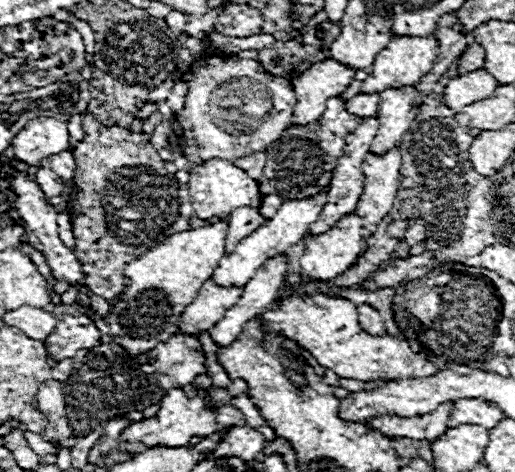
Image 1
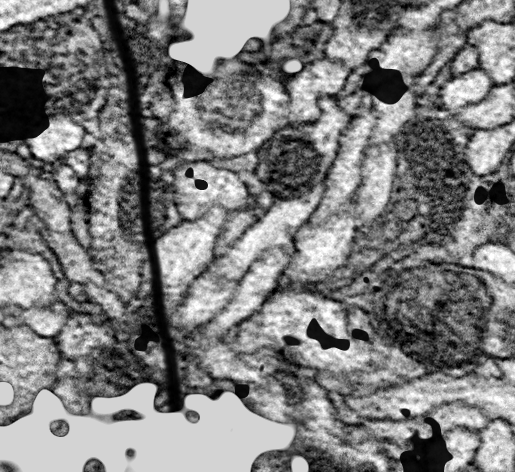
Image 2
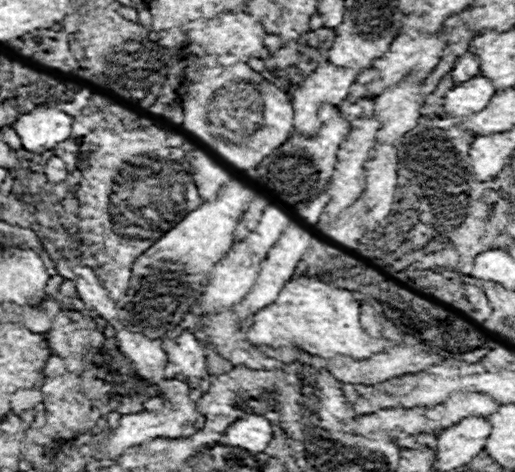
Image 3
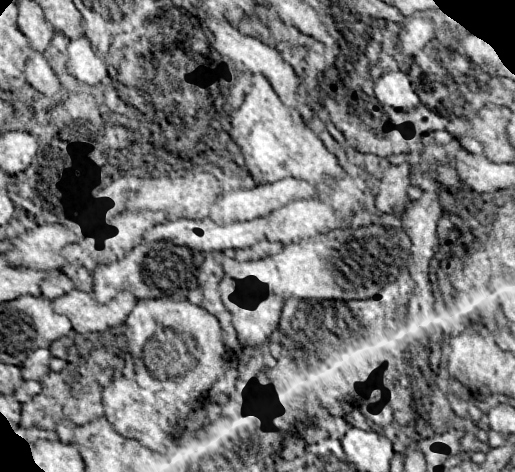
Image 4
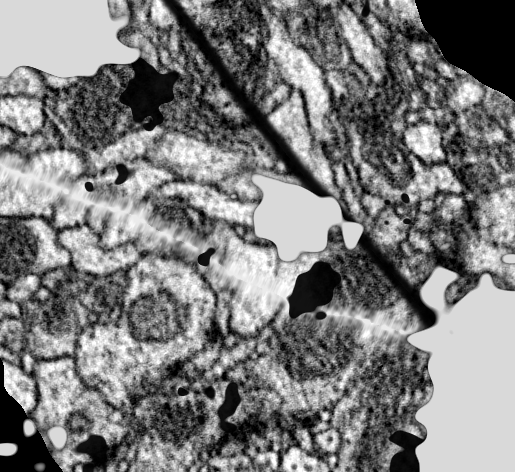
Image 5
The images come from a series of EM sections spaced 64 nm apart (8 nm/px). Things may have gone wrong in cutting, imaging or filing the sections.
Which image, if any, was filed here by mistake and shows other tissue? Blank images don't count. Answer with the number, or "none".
none

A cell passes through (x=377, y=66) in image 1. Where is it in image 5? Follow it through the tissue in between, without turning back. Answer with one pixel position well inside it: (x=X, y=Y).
(x=9, y=190)

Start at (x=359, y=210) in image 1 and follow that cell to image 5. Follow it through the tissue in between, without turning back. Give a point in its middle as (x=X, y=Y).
(x=132, y=143)

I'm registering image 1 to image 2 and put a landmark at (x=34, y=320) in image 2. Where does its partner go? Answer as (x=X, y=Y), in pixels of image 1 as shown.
(x=24, y=322)

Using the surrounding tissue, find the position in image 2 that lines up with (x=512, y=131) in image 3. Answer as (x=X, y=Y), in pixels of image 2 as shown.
(x=511, y=124)

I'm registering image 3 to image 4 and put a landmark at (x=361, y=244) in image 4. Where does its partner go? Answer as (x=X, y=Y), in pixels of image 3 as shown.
(x=176, y=296)

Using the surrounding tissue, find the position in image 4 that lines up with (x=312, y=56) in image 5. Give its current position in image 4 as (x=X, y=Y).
(x=261, y=41)

